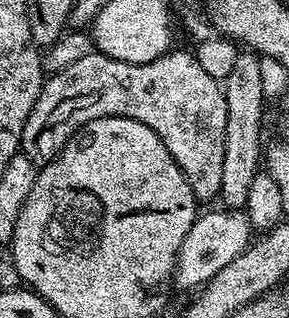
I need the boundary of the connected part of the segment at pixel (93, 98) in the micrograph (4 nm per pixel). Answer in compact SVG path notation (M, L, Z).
M171 49L170 53L160 56L156 60L152 60L148 64L128 64L120 60L112 60L108 56L97 52L85 56L72 64L70 67L64 67L58 73L51 73L49 77L43 81L42 91L36 100L36 104L32 108L32 112L28 116L28 124L24 124L24 132L22 133L21 153L27 154L29 158L37 160L39 163L45 164L51 158L56 158L58 154L66 147L66 142L78 133L82 127L87 126L92 120L100 120L101 118L131 118L132 120L140 120L140 124L148 124L148 128L152 128L156 132L156 136L160 136L160 140L164 140L164 148L168 148L168 152L176 160L176 164L180 168L180 172L184 172L184 176L188 180L188 184L192 188L194 197L199 203L210 204L215 201L221 192L221 176L223 175L224 152L225 152L225 125L228 121L228 108L225 104L225 92L223 83L219 79L208 76L208 72L204 72L204 68L200 68L198 61L194 59L193 53L188 49L178 50Z

